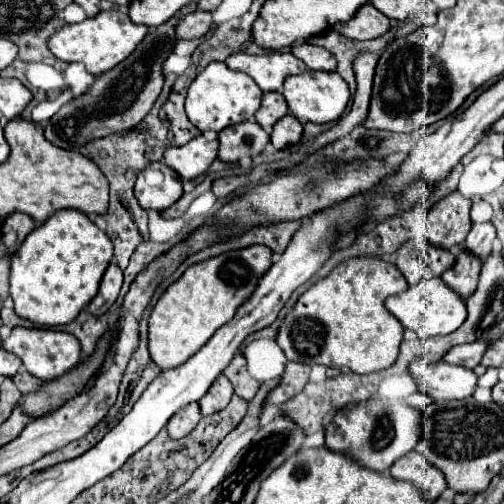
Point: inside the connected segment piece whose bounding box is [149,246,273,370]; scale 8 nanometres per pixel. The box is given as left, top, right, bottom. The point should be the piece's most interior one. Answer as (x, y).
(206, 297)

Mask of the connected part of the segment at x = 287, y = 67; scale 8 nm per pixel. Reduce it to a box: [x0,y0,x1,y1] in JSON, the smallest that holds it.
[225,52,307,92]

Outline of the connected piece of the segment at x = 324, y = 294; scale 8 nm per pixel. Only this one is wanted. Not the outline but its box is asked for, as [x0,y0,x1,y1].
[277,258,409,374]

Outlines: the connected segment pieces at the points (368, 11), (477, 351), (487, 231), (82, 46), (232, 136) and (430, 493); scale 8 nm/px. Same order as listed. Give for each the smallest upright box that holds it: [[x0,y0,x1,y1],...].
[[333,4,391,40],[441,342,487,368],[463,222,495,260],[47,10,147,76],[219,120,269,162],[391,450,447,502]]

